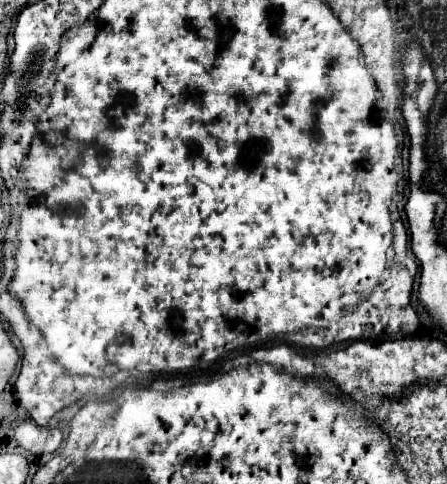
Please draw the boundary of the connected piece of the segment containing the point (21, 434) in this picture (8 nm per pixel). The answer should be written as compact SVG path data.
M27 420L15 428L15 438L21 448L33 454L49 454L55 452L63 440L61 430L57 428L41 428L39 424Z

